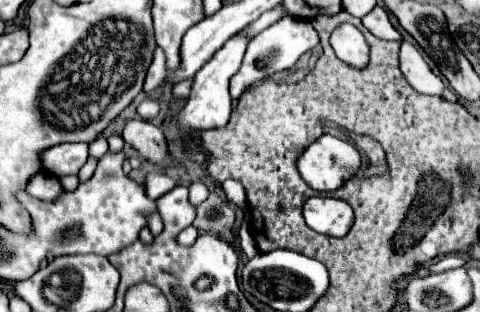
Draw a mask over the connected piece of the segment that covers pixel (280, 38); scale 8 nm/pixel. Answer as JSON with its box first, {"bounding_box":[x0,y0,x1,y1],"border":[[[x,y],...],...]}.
{"bounding_box":[231,19,317,99],"border":[[[281,19],[277,23],[273,23],[271,27],[267,27],[265,31],[261,31],[257,37],[253,37],[247,45],[247,51],[245,51],[245,59],[243,59],[243,65],[241,69],[231,77],[231,97],[237,99],[241,95],[241,91],[277,71],[283,71],[283,69],[289,69],[295,65],[295,61],[309,49],[313,49],[313,39],[315,39],[317,31],[311,27],[309,21],[303,21],[303,19]]]}

